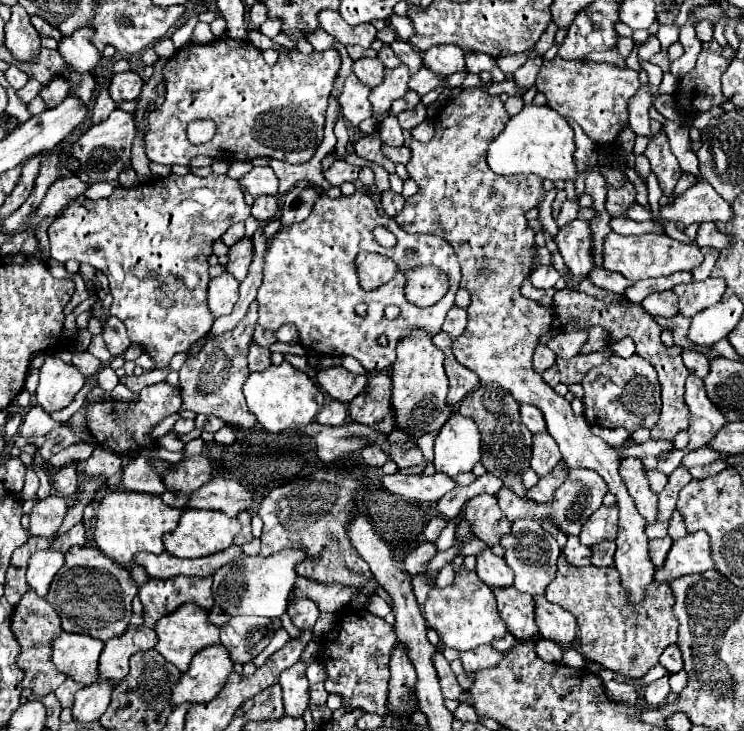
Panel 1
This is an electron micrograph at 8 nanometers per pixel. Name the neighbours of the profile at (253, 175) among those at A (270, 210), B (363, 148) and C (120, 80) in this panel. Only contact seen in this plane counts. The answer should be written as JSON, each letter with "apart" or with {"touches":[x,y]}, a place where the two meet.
{"A":{"touches":[266,194]},"B":"apart","C":"apart"}

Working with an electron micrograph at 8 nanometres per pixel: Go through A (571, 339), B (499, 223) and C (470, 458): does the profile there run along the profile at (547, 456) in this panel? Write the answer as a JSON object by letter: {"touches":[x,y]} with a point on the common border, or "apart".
{"A":"apart","B":{"touches":[555,442]},"C":"apart"}

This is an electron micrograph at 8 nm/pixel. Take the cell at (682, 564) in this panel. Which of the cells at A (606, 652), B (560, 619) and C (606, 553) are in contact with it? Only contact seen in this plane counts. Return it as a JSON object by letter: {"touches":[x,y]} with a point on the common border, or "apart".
{"A":{"touches":[662,580]},"B":"apart","C":"apart"}

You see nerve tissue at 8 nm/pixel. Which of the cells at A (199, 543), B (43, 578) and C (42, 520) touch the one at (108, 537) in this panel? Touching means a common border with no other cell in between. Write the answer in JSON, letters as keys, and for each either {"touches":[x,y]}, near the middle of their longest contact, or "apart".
{"A":{"touches":[169,531]},"B":"apart","C":"apart"}

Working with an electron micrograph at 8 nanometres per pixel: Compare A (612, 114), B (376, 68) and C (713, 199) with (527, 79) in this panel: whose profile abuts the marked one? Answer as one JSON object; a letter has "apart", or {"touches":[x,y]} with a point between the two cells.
{"A":{"touches":[537,73]},"B":"apart","C":"apart"}

